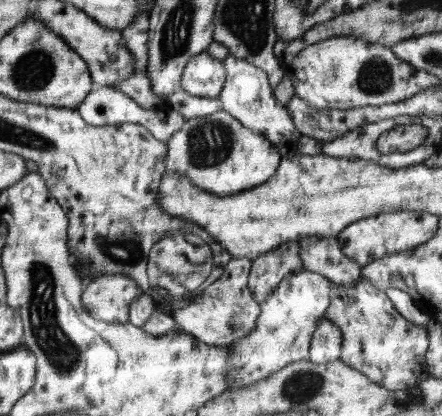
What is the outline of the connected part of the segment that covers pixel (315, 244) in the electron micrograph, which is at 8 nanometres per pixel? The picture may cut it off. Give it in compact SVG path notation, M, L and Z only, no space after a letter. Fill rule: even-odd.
M308 236L298 240L299 256L307 271L318 273L334 286L348 287L362 278L361 265L346 256L336 236Z

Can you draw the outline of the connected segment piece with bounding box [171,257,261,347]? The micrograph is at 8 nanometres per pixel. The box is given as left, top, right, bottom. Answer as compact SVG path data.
M232 257L214 284L208 286L186 308L175 309L171 318L175 321L176 329L194 336L203 344L216 347L230 346L234 341L248 336L256 328L261 314L259 304L248 289L251 262L248 258Z

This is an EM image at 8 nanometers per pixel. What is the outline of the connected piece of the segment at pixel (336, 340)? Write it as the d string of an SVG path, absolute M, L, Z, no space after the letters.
M322 317L318 321L309 347L309 360L314 364L326 364L341 359L342 333L336 325Z

